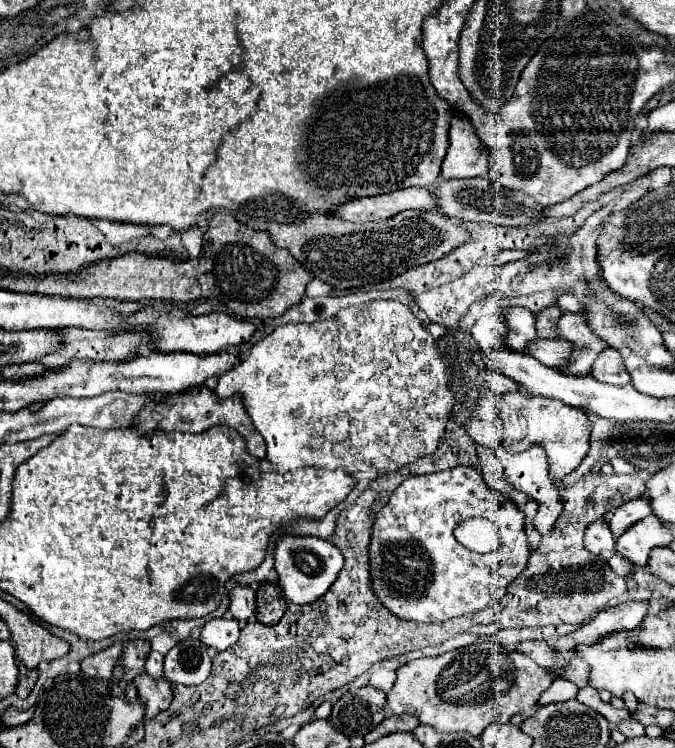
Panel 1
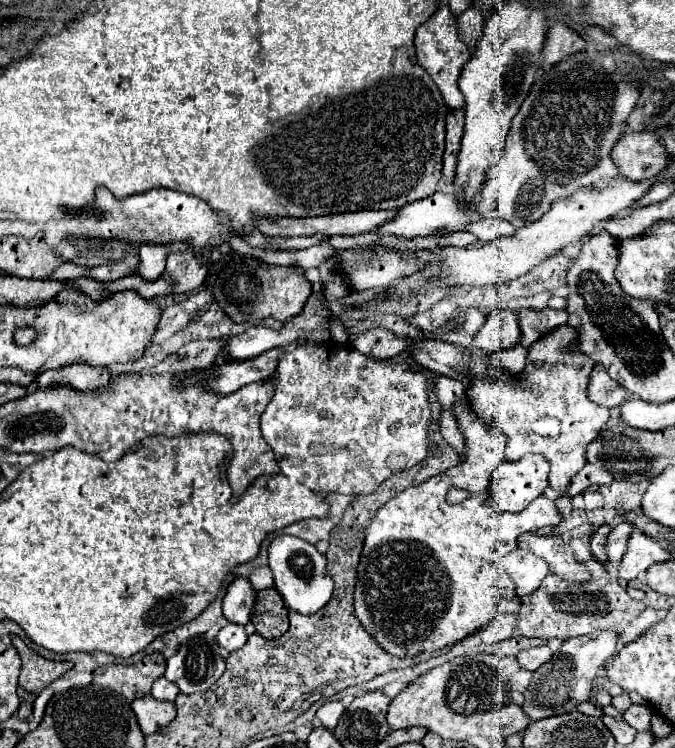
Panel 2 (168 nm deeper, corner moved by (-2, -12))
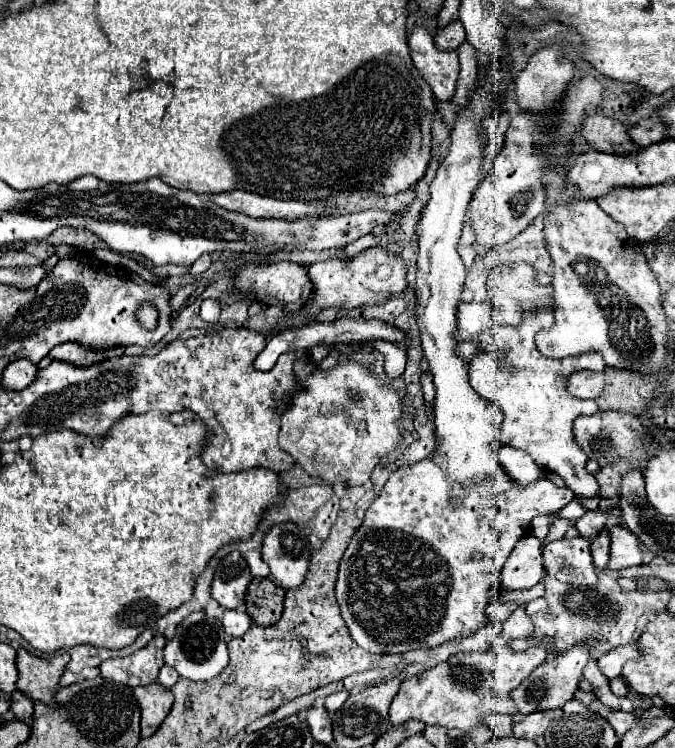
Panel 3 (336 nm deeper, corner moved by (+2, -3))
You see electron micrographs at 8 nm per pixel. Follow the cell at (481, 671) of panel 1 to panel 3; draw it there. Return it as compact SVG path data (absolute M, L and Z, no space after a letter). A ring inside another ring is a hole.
M489 647L485 653L457 653L445 663L439 663L421 675L401 681L399 693L395 695L389 719L397 727L409 719L423 721L427 725L439 725L447 729L471 731L479 725L479 717L487 713L507 713L515 715L515 703L509 693L535 669L543 663L547 651L539 647L529 647L515 653L511 647Z

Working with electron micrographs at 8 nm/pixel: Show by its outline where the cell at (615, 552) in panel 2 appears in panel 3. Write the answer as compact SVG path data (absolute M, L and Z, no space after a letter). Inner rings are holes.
M601 531L593 541L591 541L591 557L593 563L599 571L607 569L607 561L609 561L609 535L607 531Z

